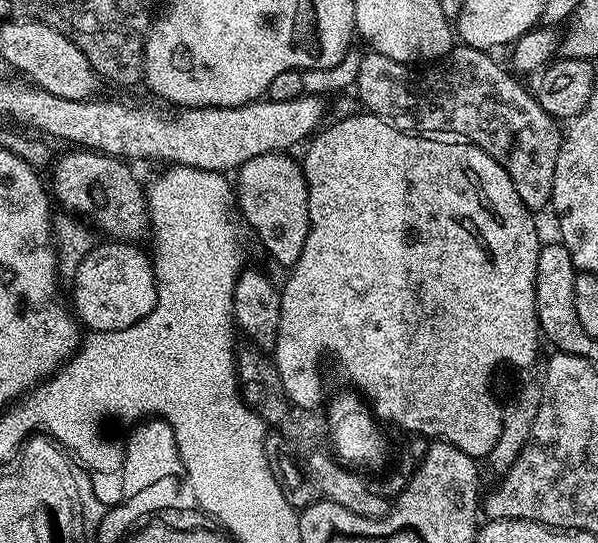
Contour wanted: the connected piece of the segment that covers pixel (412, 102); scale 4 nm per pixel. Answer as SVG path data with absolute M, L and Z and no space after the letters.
M457 44L444 58L438 58L425 65L396 62L391 60L391 56L383 56L376 52L368 53L361 54L355 83L356 101L368 113L379 116L379 120L399 128L399 132L422 136L456 136L462 142L478 146L483 152L487 152L487 156L491 156L491 160L495 160L505 169L507 176L511 176L511 184L515 184L519 200L523 200L523 204L529 210L540 212L544 206L550 205L555 180L555 160L559 160L562 127L558 119L552 118L537 103L536 97L530 91L528 94L512 78L514 75L508 69L505 71L493 59L492 53L476 50L473 46Z

